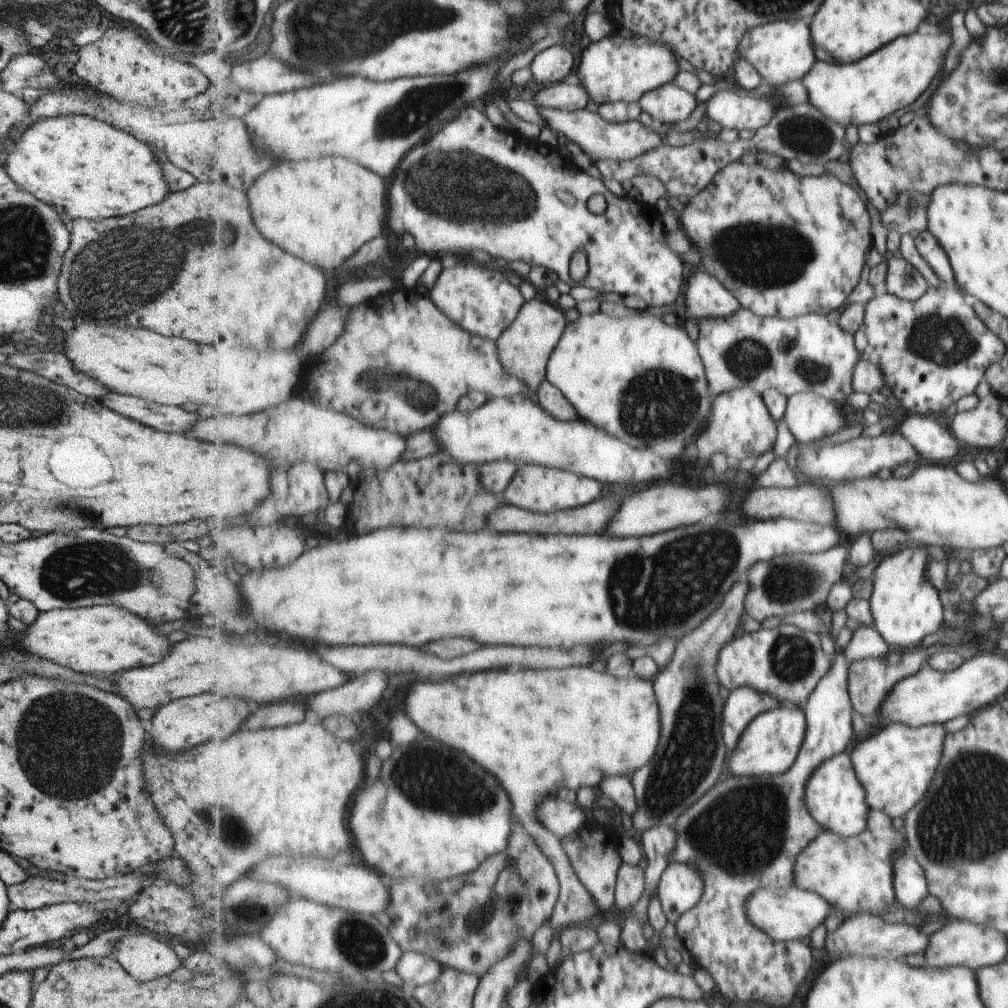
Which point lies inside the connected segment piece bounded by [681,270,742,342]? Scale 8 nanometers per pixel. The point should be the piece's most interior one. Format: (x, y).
(706, 297)

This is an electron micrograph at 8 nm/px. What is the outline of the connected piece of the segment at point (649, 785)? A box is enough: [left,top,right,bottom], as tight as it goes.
[631,578,749,839]

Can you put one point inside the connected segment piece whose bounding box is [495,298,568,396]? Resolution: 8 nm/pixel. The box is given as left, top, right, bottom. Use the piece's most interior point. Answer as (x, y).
(525, 348)

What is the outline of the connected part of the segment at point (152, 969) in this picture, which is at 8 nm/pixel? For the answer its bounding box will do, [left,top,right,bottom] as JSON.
[109,932,180,982]

